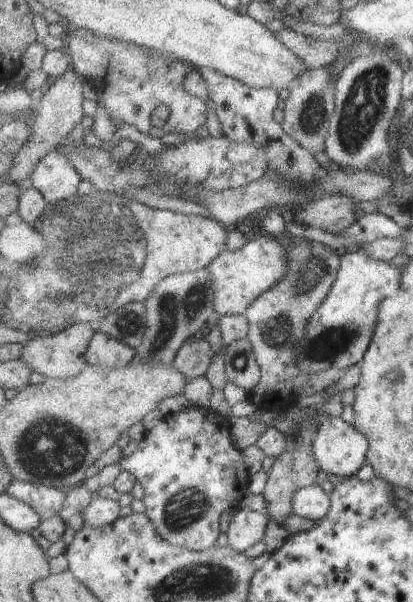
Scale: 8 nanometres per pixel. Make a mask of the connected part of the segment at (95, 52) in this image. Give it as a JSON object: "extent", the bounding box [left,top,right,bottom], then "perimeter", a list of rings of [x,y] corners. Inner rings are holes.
{"extent":[65,33,211,139],"perimeter":[[[70,33],[65,38],[67,40],[67,50],[72,57],[73,67],[86,77],[90,84],[91,92],[98,92],[105,99],[113,120],[118,123],[117,127],[124,122],[136,126],[140,132],[146,135],[164,139],[168,133],[192,135],[192,133],[196,133],[198,129],[202,129],[208,123],[208,113],[210,113],[211,109],[208,107],[206,100],[188,93],[182,87],[184,77],[194,70],[192,65],[188,65],[184,61],[172,62],[165,58],[152,58],[149,55],[150,49],[137,44],[132,45],[131,42],[124,42],[123,40],[106,39],[105,37],[102,42],[93,44],[88,40],[79,38],[77,34]],[[162,104],[171,107],[171,118],[164,127],[158,127],[153,122],[153,113]]]}

